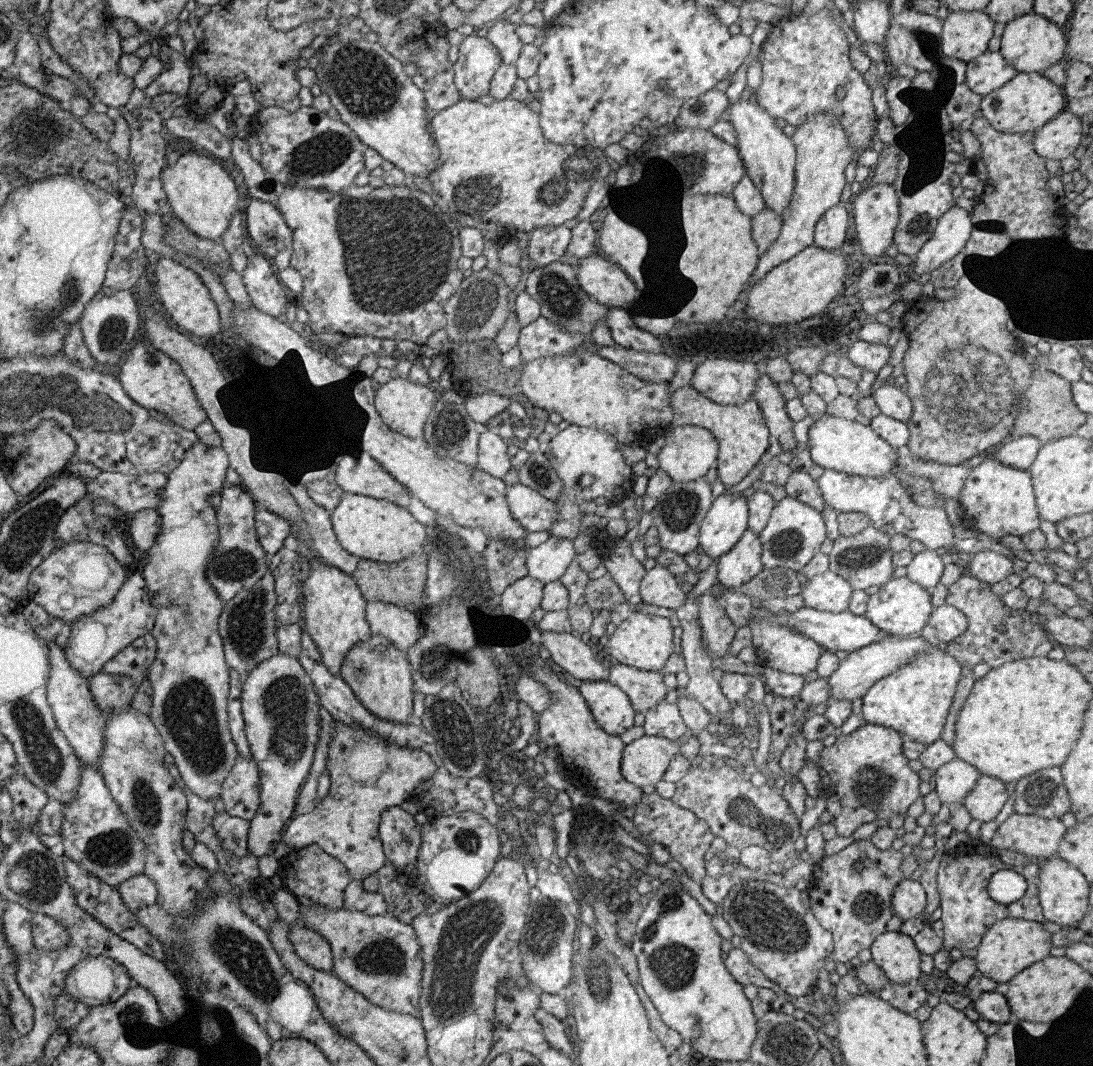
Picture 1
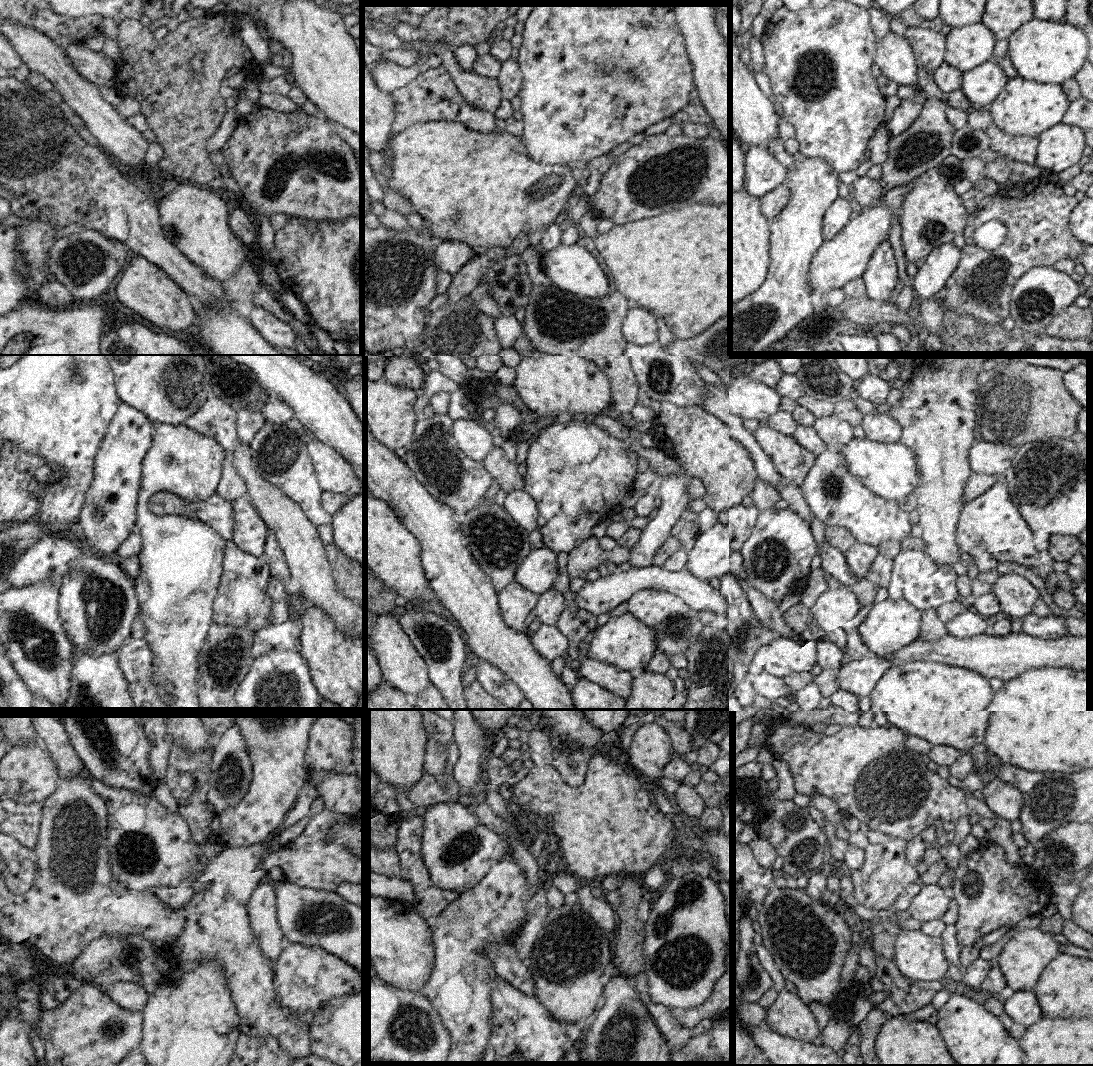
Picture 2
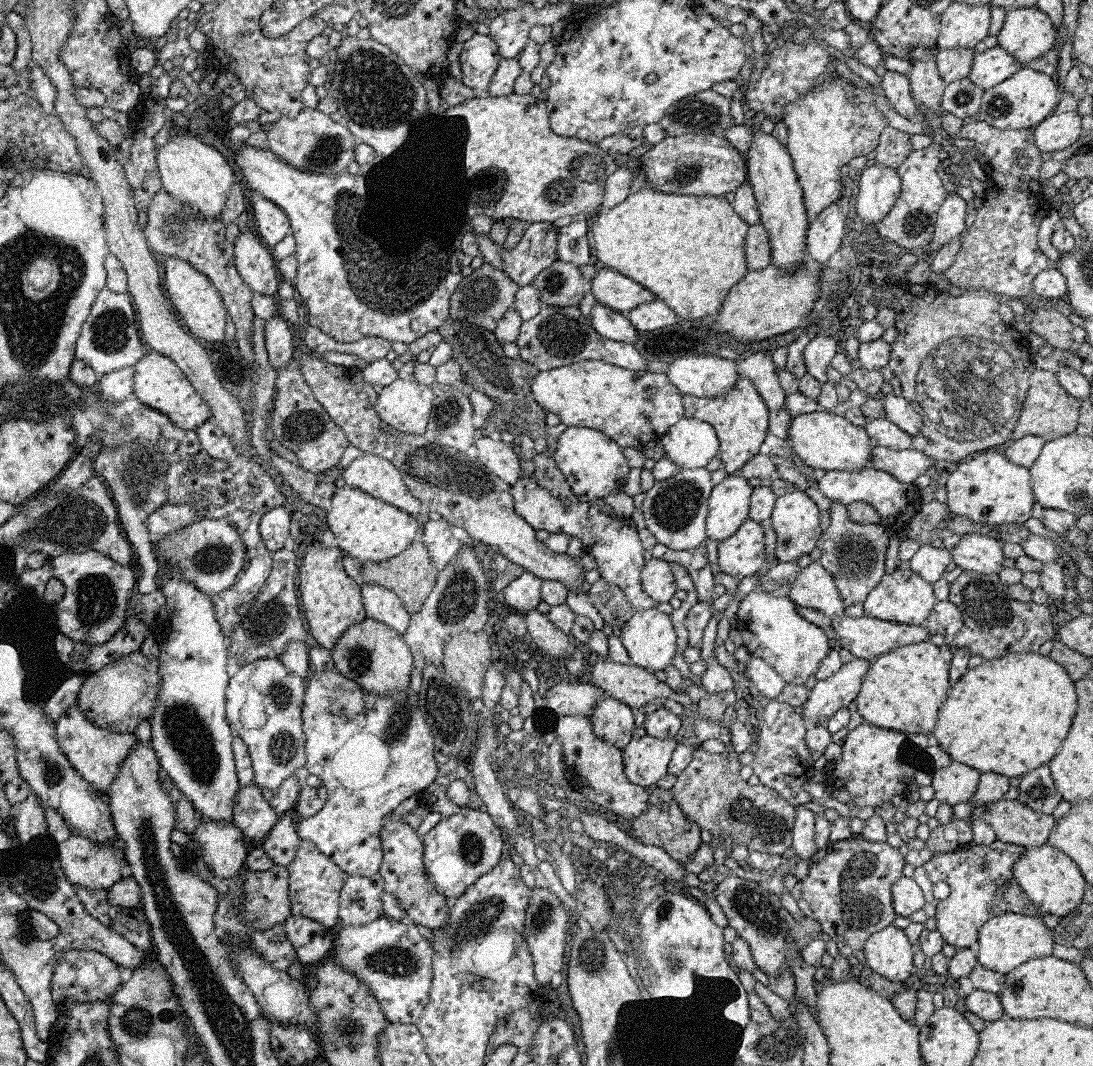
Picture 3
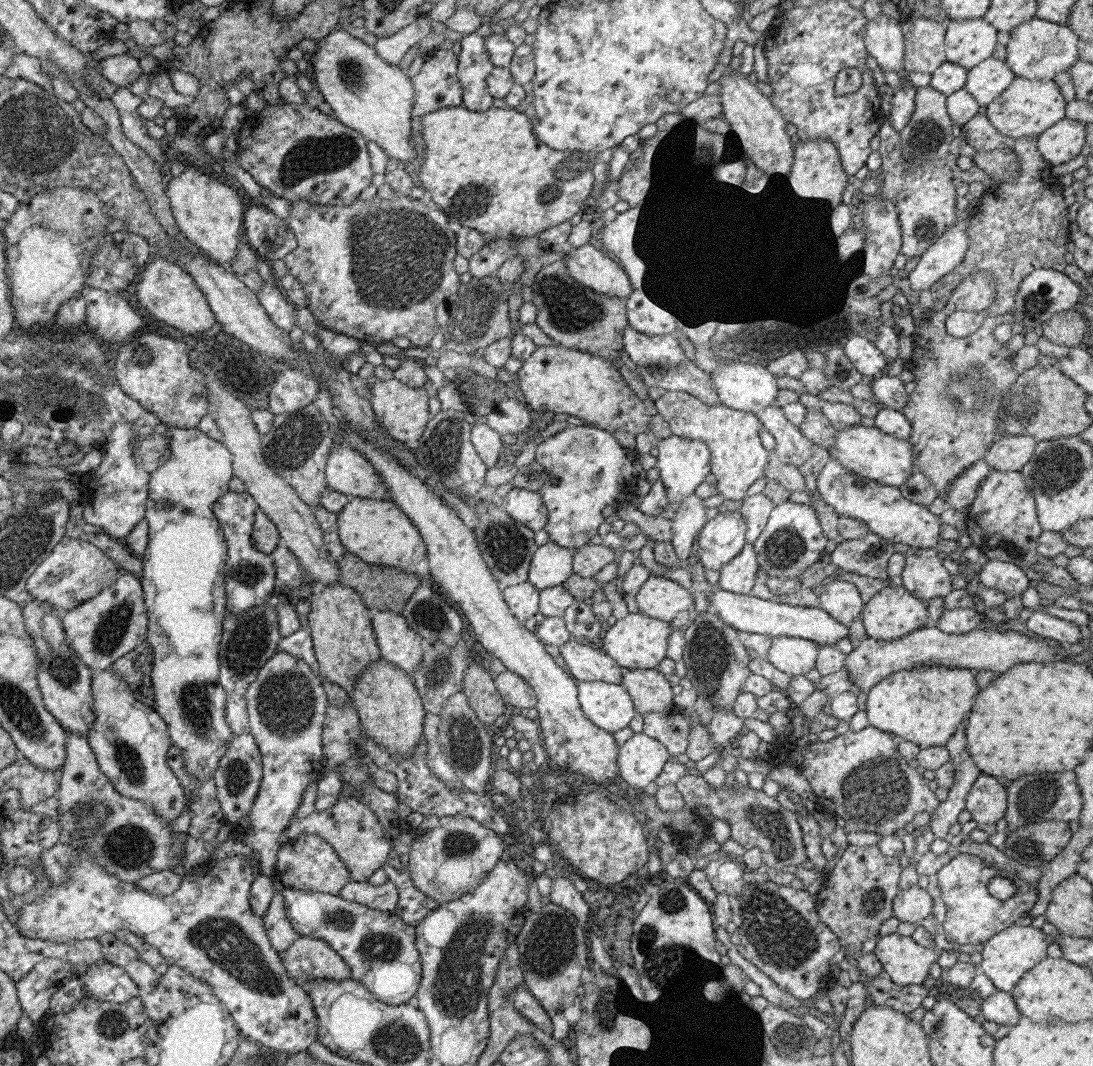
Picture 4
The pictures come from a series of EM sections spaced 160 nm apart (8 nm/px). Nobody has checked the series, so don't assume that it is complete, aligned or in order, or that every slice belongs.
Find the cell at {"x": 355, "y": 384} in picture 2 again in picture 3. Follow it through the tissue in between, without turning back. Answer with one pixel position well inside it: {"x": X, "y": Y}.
{"x": 407, "y": 406}

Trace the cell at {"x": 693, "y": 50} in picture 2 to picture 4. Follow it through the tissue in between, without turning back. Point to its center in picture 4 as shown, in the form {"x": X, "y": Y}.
{"x": 759, "y": 127}

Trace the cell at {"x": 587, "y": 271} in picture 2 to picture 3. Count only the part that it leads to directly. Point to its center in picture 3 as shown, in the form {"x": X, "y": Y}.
{"x": 611, "y": 289}

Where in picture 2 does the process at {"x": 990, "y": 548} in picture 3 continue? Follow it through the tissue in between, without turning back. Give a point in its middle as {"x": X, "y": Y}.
{"x": 1017, "y": 596}

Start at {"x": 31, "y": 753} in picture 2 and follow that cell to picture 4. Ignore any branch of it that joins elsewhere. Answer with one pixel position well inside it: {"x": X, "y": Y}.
{"x": 34, "y": 785}

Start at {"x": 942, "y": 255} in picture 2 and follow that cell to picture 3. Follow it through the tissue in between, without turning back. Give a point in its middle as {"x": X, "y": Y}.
{"x": 951, "y": 222}

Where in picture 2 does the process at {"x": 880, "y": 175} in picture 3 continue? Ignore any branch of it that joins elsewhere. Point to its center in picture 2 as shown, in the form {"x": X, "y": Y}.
{"x": 880, "y": 277}

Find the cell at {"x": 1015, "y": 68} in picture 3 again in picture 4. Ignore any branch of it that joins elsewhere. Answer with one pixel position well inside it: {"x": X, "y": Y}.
{"x": 987, "y": 81}

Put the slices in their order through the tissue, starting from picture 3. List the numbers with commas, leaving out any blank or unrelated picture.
3, 1, 4, 2

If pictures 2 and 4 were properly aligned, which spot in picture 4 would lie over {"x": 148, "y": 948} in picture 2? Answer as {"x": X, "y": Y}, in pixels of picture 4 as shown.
{"x": 144, "y": 944}

